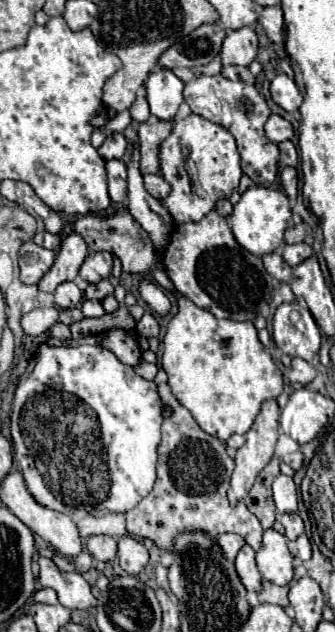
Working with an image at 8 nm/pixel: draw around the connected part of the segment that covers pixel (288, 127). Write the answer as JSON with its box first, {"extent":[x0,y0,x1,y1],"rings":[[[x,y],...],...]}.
{"extent":[264,114,294,144],"rings":[[[272,114],[266,124],[264,124],[264,132],[266,132],[266,138],[274,144],[280,144],[284,140],[290,140],[294,130],[292,130],[292,124],[288,120],[284,120],[282,116],[276,116]]]}

